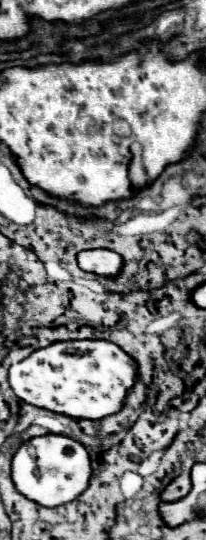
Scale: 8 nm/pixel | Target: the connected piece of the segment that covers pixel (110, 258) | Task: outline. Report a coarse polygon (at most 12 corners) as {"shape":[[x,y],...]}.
{"shape":[[84,250],[78,266],[118,276],[122,258],[112,250]]}

